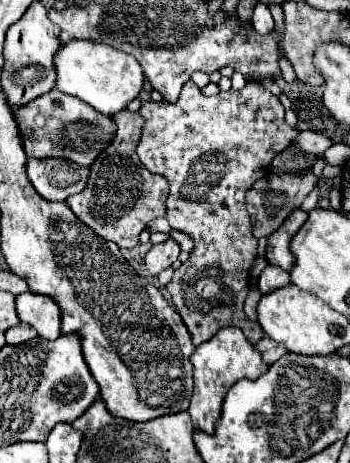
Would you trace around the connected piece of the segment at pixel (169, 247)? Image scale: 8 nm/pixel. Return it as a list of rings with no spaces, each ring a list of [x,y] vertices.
[[[168,239],[158,245],[152,245],[144,257],[144,263],[152,275],[158,275],[162,269],[166,269],[174,261],[178,261],[178,255],[180,255],[180,245],[174,239]]]

